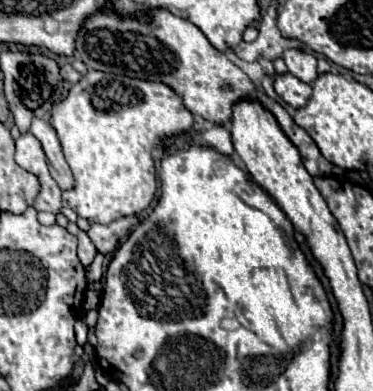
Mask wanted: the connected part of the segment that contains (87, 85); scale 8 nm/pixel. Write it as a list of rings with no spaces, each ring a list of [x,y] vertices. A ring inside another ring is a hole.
[[[88,70],[88,74],[84,74],[80,82],[68,90],[68,96],[52,106],[50,114],[50,124],[60,138],[64,158],[74,176],[74,188],[62,192],[62,202],[80,218],[100,224],[140,214],[150,206],[156,194],[156,170],[152,160],[154,146],[164,136],[174,136],[192,128],[192,114],[182,106],[182,98],[178,98],[178,94],[174,94],[168,86],[98,70]]]

